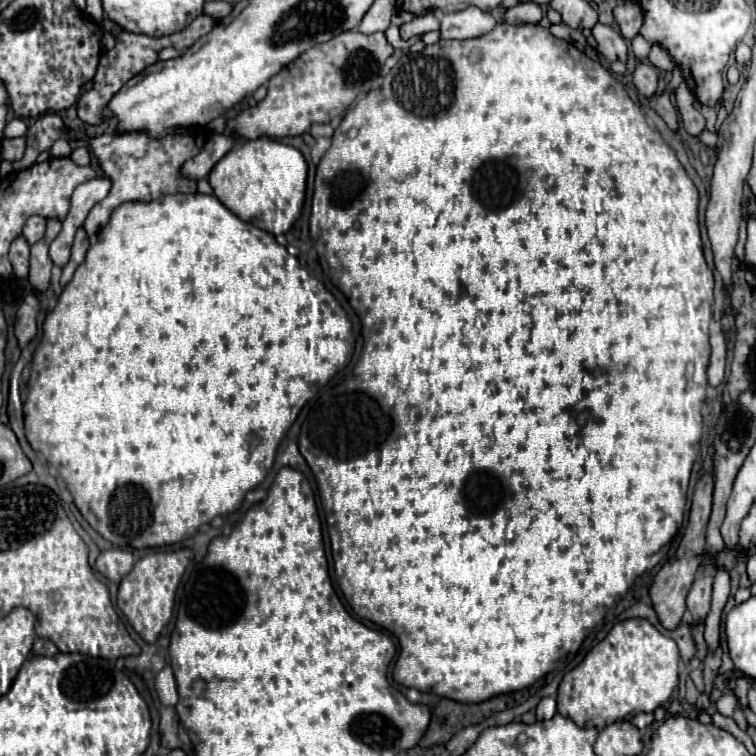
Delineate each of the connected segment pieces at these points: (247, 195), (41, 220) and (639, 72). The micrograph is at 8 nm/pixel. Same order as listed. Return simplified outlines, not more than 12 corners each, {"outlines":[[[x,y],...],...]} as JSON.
{"outlines":[[[271,137],[209,173],[239,219],[283,235],[301,213],[303,153]],[[45,217],[27,219],[23,237],[29,245],[37,243],[45,233]],[[637,63],[633,85],[641,95],[657,91],[657,67]]]}

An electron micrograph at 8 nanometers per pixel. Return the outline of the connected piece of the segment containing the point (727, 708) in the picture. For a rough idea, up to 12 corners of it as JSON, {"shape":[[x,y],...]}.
{"shape":[[723,695],[717,701],[717,711],[731,717],[737,707],[735,695]]}

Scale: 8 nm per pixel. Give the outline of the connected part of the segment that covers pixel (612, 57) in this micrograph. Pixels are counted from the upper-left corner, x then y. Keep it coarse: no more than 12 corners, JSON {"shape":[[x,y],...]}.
{"shape":[[597,23],[591,31],[607,61],[627,61],[619,31]]}

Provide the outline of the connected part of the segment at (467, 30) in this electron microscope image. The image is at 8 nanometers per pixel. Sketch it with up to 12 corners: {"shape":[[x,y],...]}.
{"shape":[[479,7],[441,13],[443,39],[481,37],[497,25]]}

